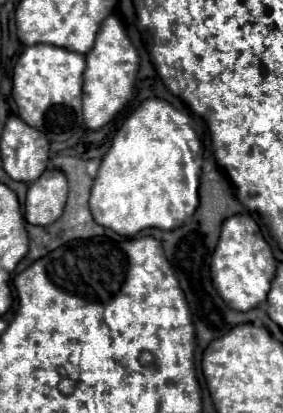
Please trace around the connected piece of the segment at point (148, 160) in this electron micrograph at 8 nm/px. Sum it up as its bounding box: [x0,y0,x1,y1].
[89,98,203,238]

